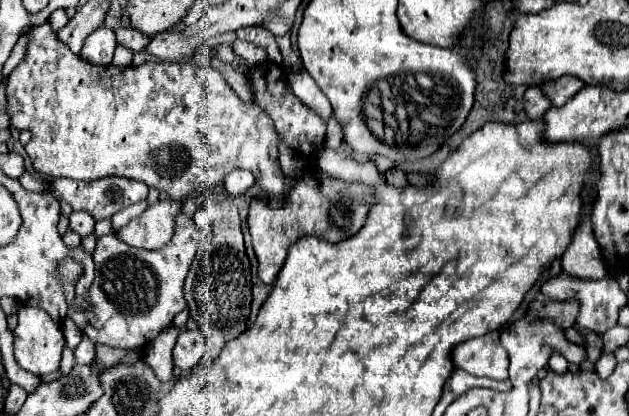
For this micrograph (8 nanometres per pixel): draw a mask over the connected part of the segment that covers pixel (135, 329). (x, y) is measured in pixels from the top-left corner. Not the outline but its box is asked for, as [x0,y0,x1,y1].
[72,218,200,348]

